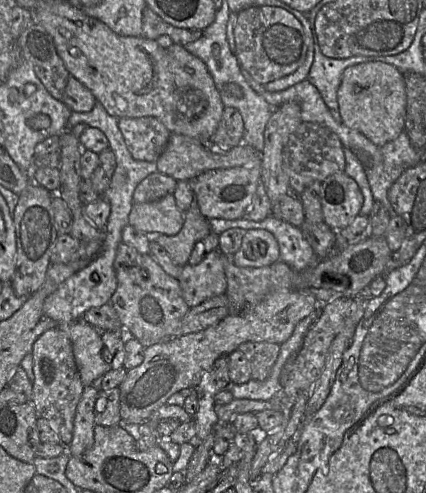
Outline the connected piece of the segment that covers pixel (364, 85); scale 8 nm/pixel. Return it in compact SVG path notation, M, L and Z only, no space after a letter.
M381 61L347 67L337 91L342 123L378 146L394 140L404 131L406 101L404 75L393 65Z

